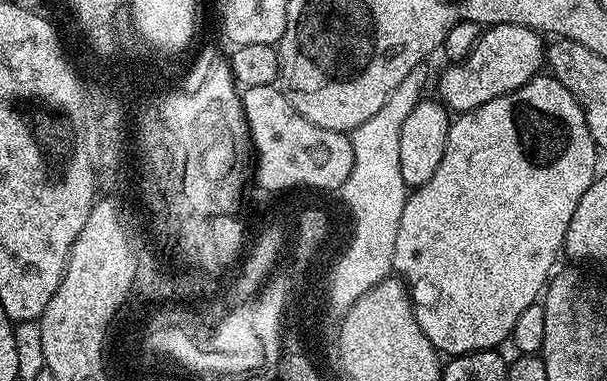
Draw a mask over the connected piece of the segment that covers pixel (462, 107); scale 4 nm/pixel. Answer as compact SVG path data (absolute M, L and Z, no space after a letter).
M519 24L490 26L477 39L464 62L446 65L437 82L440 101L453 112L474 110L487 104L487 100L518 90L542 73L546 62L547 42L538 31Z

